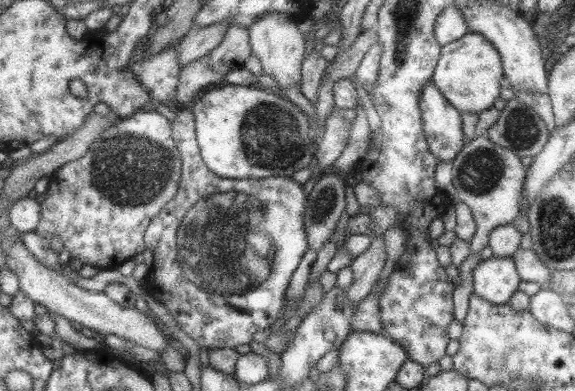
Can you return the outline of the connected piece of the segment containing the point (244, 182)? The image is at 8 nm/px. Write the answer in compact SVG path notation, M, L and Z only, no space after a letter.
M179 106L175 108L175 119L170 122L170 138L175 142L176 150L179 152L181 160L181 179L179 179L179 188L175 196L163 206L162 210L151 220L144 232L144 249L139 257L147 266L145 273L145 286L143 291L151 296L153 306L163 304L167 312L171 314L173 320L178 324L181 332L187 334L200 347L204 346L210 349L234 349L239 344L249 344L255 332L261 332L266 328L274 328L279 319L279 310L283 306L285 297L285 288L289 284L289 278L293 270L297 268L301 256L308 249L307 236L303 229L304 207L307 203L307 196L303 194L303 184L293 180L291 177L267 177L262 179L236 179L221 178L213 174L202 162L199 155L198 145L196 144L194 134L194 117L191 111L182 110Z

